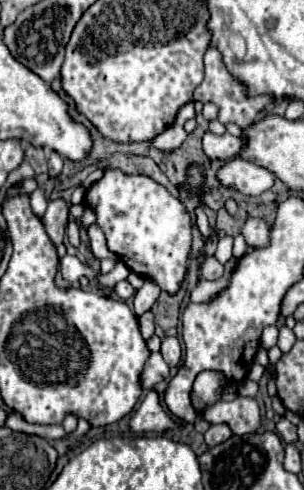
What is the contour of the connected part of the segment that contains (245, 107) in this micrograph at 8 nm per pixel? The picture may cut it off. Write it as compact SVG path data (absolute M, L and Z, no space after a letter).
M210 47L206 51L206 57L204 57L204 63L206 63L206 75L204 75L204 81L198 85L198 89L194 91L194 101L202 101L202 103L216 103L220 107L220 113L218 113L218 121L220 123L236 123L238 127L248 127L254 123L256 115L270 103L274 103L274 97L272 95L256 95L256 97L250 97L244 83L240 83L238 79L234 79L234 75L230 75L230 71L226 69L224 61L222 61L222 53L216 49L216 47Z

